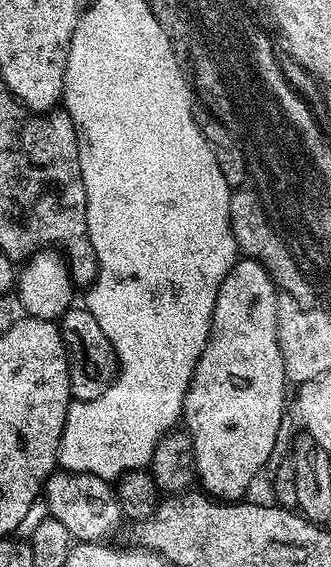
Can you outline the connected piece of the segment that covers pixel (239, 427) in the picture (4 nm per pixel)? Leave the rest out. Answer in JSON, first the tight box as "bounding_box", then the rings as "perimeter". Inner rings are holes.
{"bounding_box":[182,258,286,501],"perimeter":[[[237,258],[236,264],[230,269],[230,273],[226,273],[226,277],[218,289],[218,297],[216,298],[214,313],[212,314],[212,328],[208,334],[208,340],[204,346],[202,357],[192,374],[188,392],[184,398],[182,423],[187,430],[188,436],[192,438],[192,444],[194,445],[194,461],[196,462],[196,477],[199,486],[204,486],[205,488],[201,488],[209,496],[215,497],[220,501],[240,501],[245,498],[250,481],[253,481],[254,477],[258,477],[269,466],[268,458],[271,457],[272,450],[276,447],[276,438],[280,435],[280,422],[284,419],[284,387],[286,388],[286,380],[284,378],[282,353],[278,345],[277,294],[278,288],[263,265],[253,259]]]}

